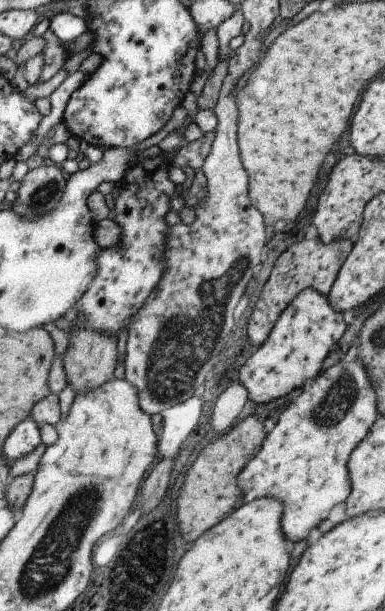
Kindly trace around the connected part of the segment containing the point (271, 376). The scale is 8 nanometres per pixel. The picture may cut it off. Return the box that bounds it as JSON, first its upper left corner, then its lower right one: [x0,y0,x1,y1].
[238,289,344,404]

